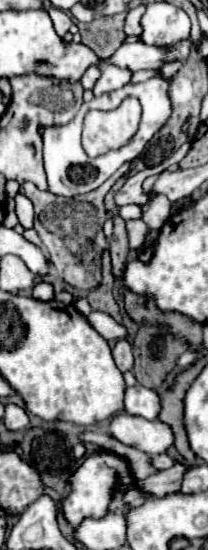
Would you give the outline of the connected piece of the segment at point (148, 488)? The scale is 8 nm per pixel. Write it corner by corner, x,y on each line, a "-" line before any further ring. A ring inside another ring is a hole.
176,463
172,469
166,471
158,471
154,475
148,475
146,479
136,481
136,489
140,489
142,493
148,495
166,495
166,491
178,491
180,489
180,481
184,475
186,467

